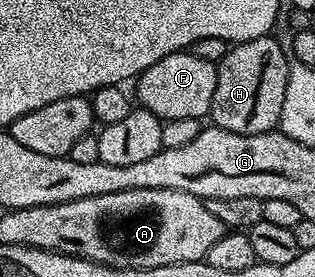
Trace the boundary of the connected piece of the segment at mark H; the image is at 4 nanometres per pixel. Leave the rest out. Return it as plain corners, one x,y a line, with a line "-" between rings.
275,36
234,43
218,62
217,92
213,92
210,121
234,134
270,134
281,120
289,54

